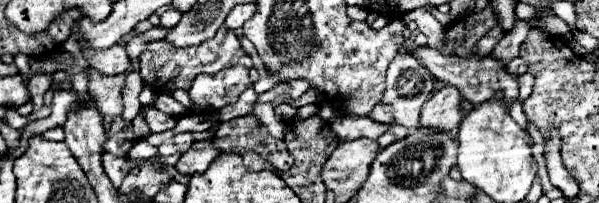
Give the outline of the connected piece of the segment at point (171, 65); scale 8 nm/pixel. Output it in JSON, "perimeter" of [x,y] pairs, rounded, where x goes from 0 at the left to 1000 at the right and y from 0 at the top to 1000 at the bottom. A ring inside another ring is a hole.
{"perimeter":[[[369,128],[352,197],[322,236],[289,236],[285,217],[275,217],[272,197],[249,207],[245,246],[235,266],[235,384],[255,433],[255,453],[285,463],[292,433],[316,443],[329,365],[359,365],[362,345],[372,345],[389,315],[406,315],[412,335],[422,325],[419,286],[402,236],[392,158]]]}

